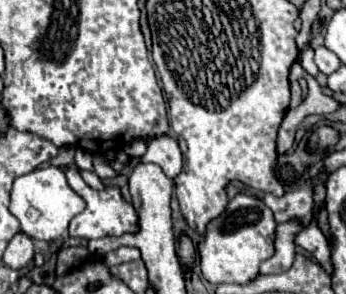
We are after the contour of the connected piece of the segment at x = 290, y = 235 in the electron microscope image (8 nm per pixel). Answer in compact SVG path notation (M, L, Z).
M293 218L277 224L275 228L275 254L261 264L261 274L281 274L291 268L295 258L295 236L303 230L303 224Z

